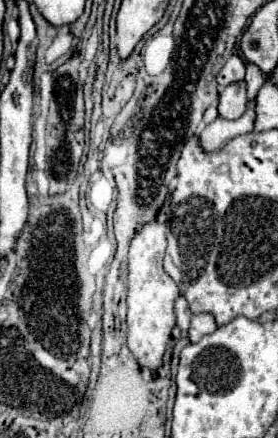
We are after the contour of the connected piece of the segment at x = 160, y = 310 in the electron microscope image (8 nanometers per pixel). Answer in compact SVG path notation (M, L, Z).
M159 221L145 223L137 229L129 245L129 291L127 291L127 345L141 367L155 371L161 367L165 347L175 327L173 303L179 297L177 283L163 271L167 247L165 227Z

